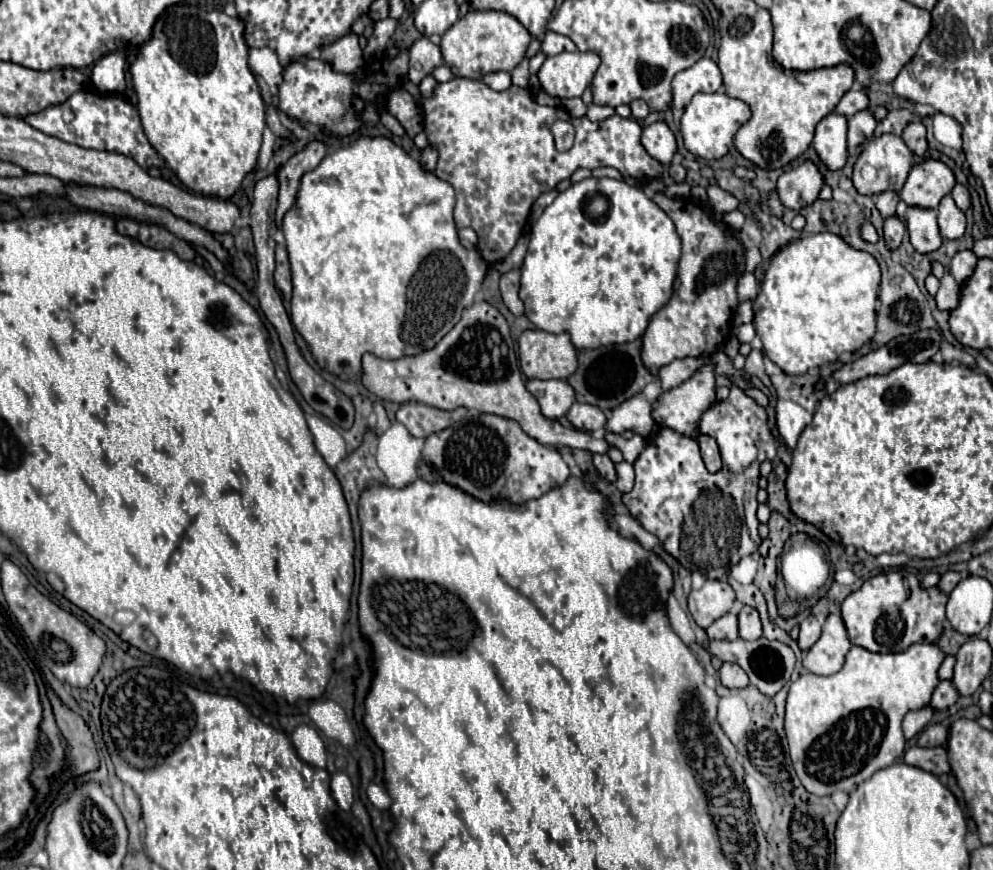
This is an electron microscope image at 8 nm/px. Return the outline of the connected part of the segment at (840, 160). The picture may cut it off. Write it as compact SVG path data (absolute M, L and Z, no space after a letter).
M833 112L817 124L813 146L821 162L831 172L841 170L847 162L845 136L847 136L847 118L841 114Z

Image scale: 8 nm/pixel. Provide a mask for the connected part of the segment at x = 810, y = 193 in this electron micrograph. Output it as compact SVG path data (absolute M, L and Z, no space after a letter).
M803 162L797 168L783 172L777 180L777 194L783 206L791 210L801 210L817 200L823 186L823 176L813 162Z

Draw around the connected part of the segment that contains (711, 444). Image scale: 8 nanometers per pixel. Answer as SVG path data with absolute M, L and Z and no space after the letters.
M699 436L699 446L701 446L701 458L709 472L719 472L723 468L719 446L713 438L709 436Z

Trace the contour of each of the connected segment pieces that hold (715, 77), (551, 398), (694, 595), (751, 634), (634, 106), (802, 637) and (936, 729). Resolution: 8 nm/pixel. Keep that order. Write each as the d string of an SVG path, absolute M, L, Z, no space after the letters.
M701 58L691 68L679 72L673 80L673 108L687 106L697 92L719 92L721 72L711 58Z
M527 380L525 386L537 396L541 414L551 420L561 420L575 402L575 392L565 380Z
M709 580L699 590L689 592L689 612L693 620L707 628L723 614L731 612L735 602L735 592L725 580Z
M743 606L739 612L739 636L743 640L757 640L761 636L761 620L755 608Z
M641 99L633 100L630 104L630 109L632 116L638 120L645 119L650 112L647 103Z
M807 616L801 624L797 644L803 652L807 652L819 640L819 636L821 636L821 624L815 620L815 616Z
M931 724L927 726L921 734L917 744L923 748L935 748L935 746L943 746L947 742L947 728L943 728L941 724Z

